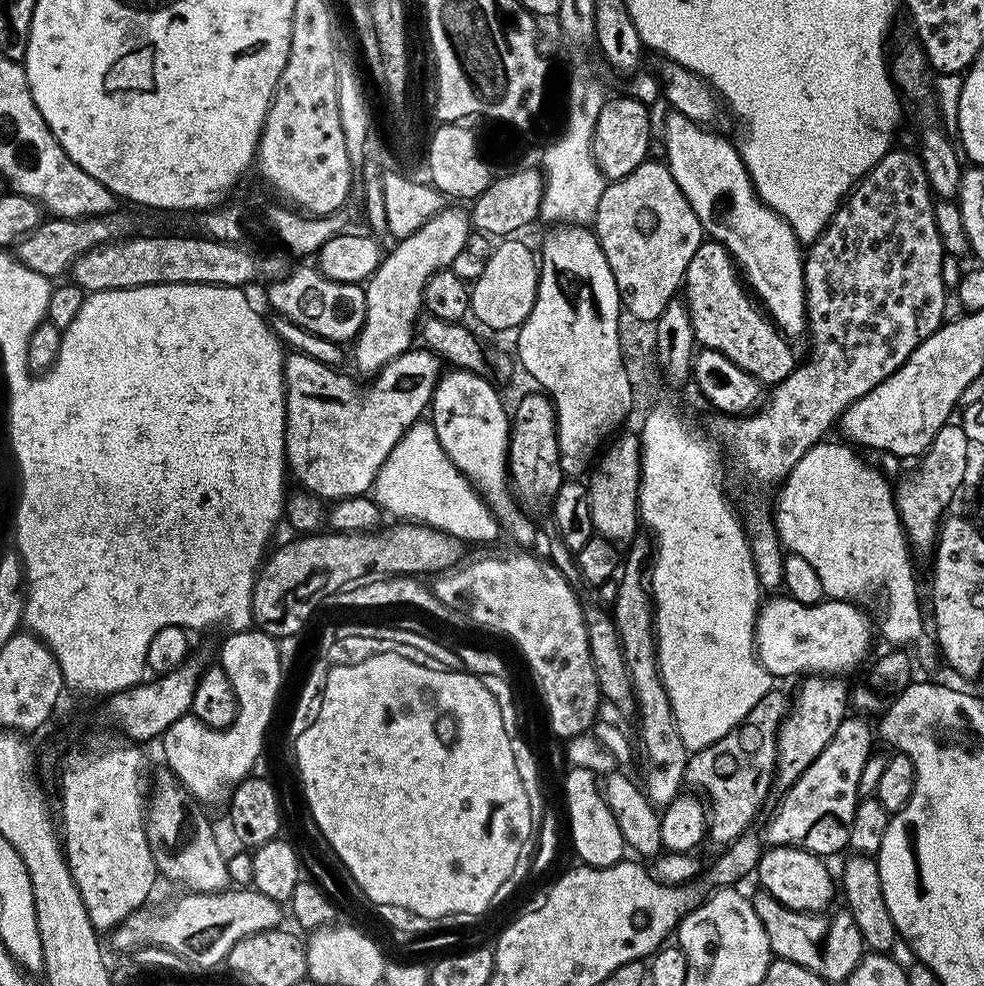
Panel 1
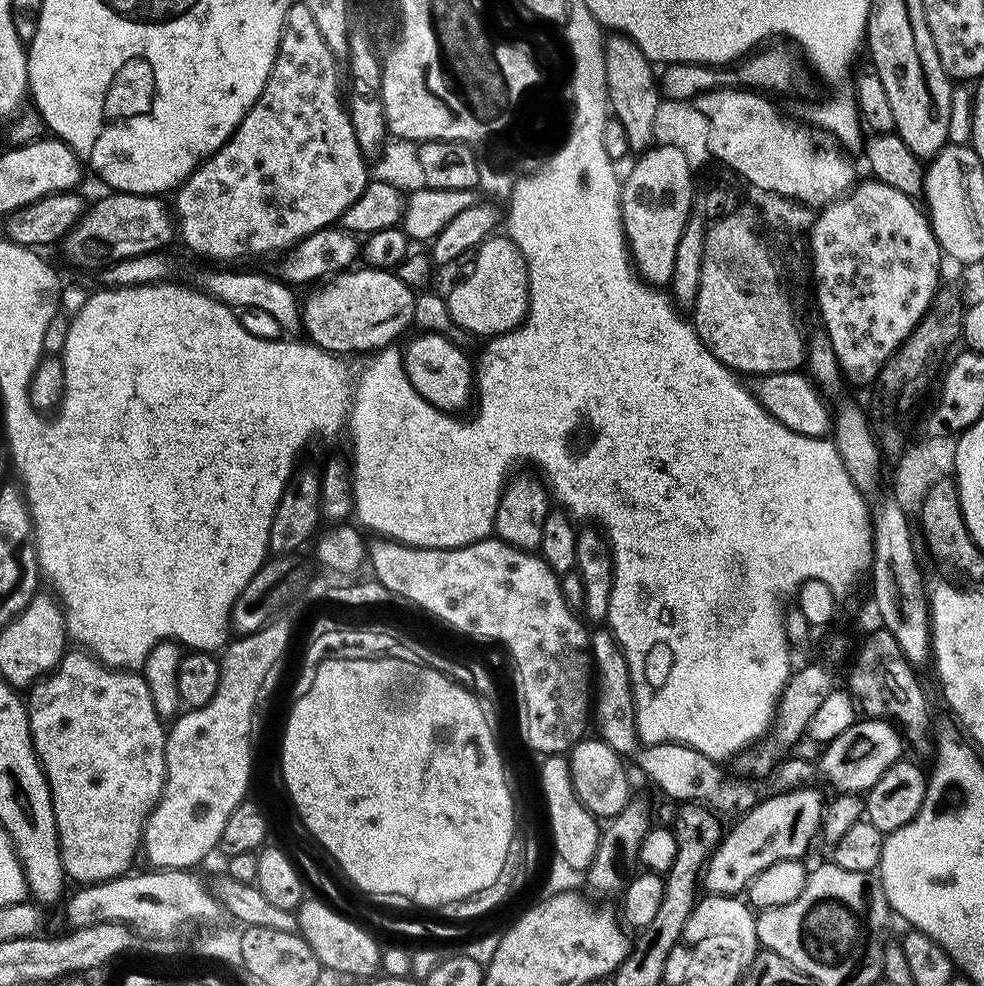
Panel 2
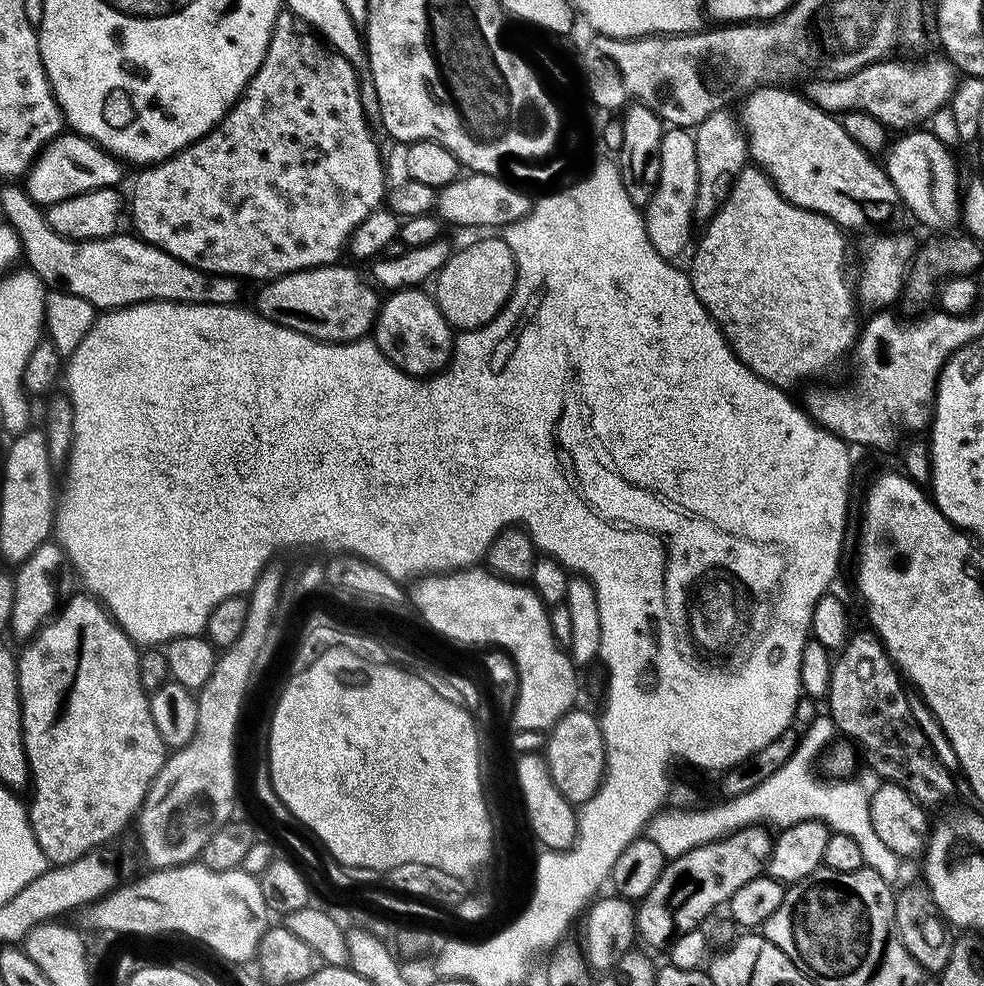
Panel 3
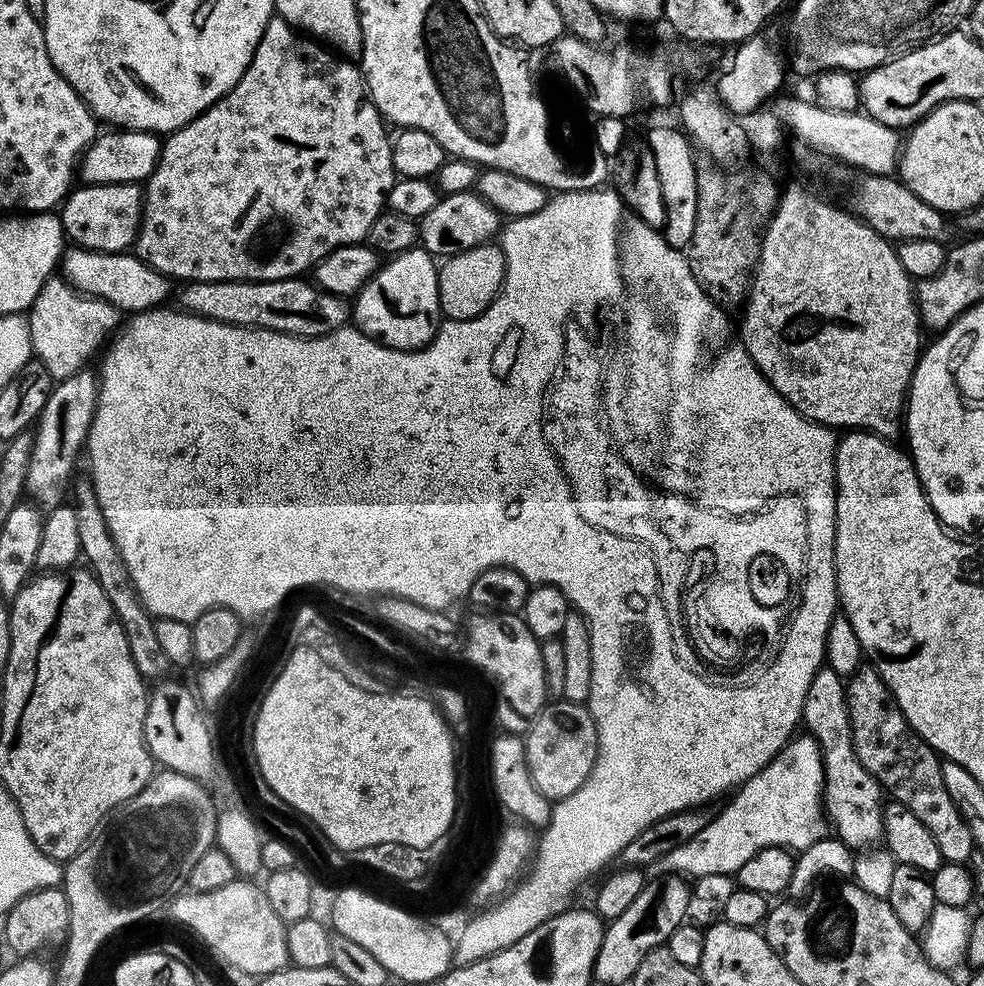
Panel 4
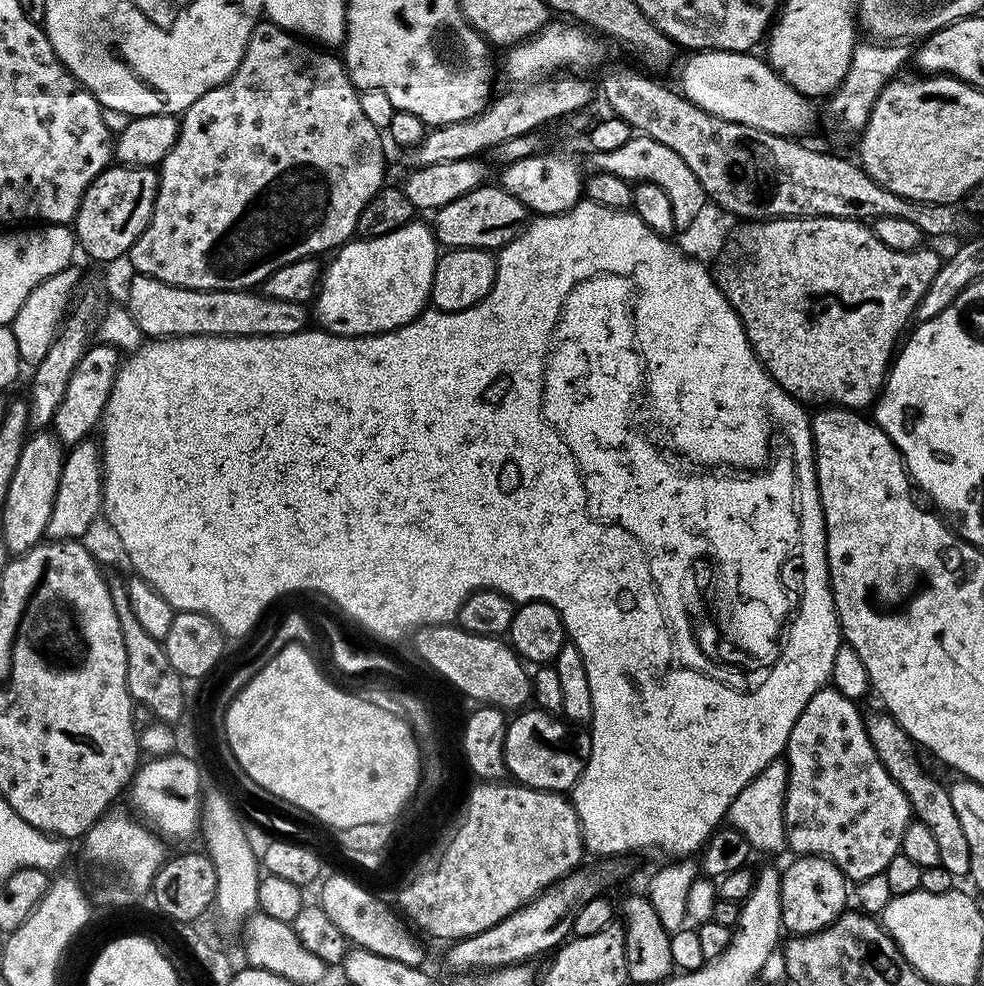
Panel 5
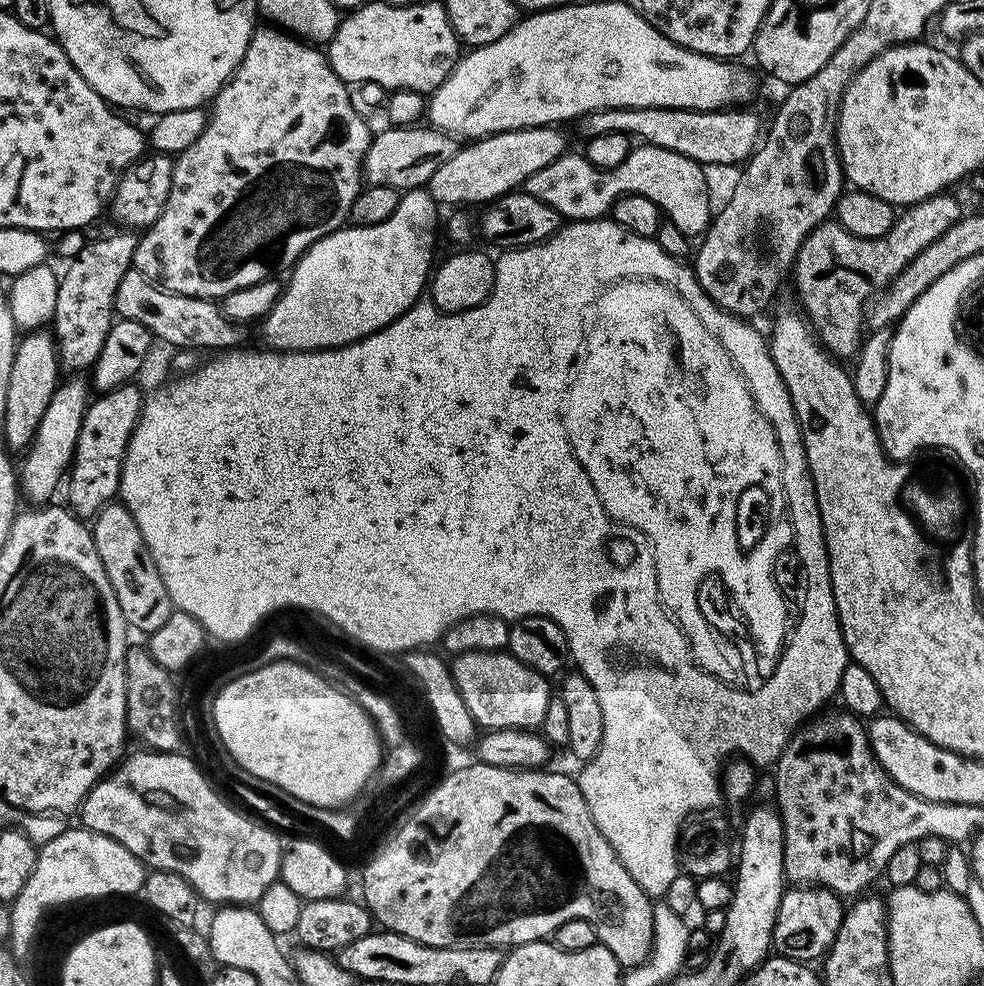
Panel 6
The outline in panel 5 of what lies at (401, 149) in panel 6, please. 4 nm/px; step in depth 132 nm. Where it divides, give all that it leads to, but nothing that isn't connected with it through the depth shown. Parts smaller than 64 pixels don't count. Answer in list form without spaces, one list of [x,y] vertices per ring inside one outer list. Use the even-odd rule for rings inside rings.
[[[557,74],[549,79],[541,80],[539,82],[533,82],[527,87],[525,87],[523,90],[516,90],[520,92],[516,93],[508,93],[506,96],[500,96],[497,95],[495,99],[491,101],[491,104],[484,109],[483,112],[481,112],[479,115],[477,115],[474,119],[470,120],[463,120],[460,123],[454,123],[454,124],[442,124],[436,127],[433,127],[431,130],[425,131],[424,138],[420,144],[417,144],[415,148],[411,149],[407,153],[409,165],[411,165],[412,168],[421,168],[422,166],[438,166],[438,162],[458,162],[459,160],[470,160],[476,157],[479,157],[481,153],[480,151],[485,148],[485,150],[491,150],[492,148],[498,146],[502,142],[506,142],[507,140],[513,140],[514,138],[518,138],[522,134],[526,134],[527,132],[534,132],[540,129],[543,129],[545,127],[544,123],[547,122],[547,120],[556,120],[559,121],[561,118],[567,118],[572,115],[574,112],[582,112],[585,111],[589,106],[588,103],[592,100],[592,88],[590,85],[587,84],[584,80],[579,80],[580,76],[576,74]]]

